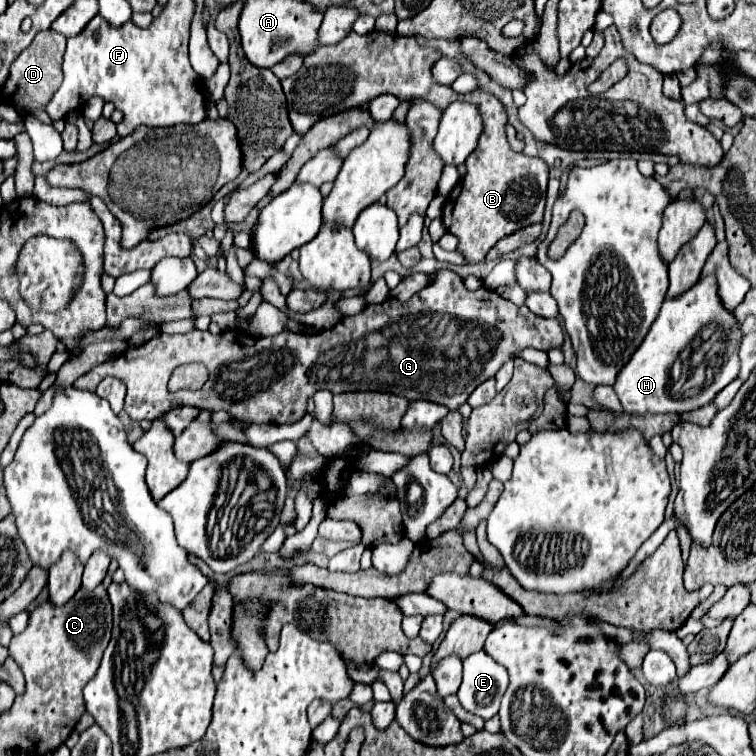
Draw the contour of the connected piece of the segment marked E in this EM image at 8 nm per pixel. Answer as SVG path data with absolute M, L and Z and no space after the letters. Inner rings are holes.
M481 649L463 659L463 683L457 697L469 713L487 721L499 711L507 683L509 673L505 667Z

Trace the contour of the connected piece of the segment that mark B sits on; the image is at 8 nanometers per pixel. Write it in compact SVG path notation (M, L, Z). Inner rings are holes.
M473 91L461 95L461 99L479 107L485 129L479 135L479 145L475 147L473 155L469 155L465 161L467 175L455 185L447 199L443 223L447 231L459 239L457 251L465 257L465 261L479 263L501 237L511 235L527 225L541 223L549 169L539 157L511 151L505 137L507 113L495 95Z

